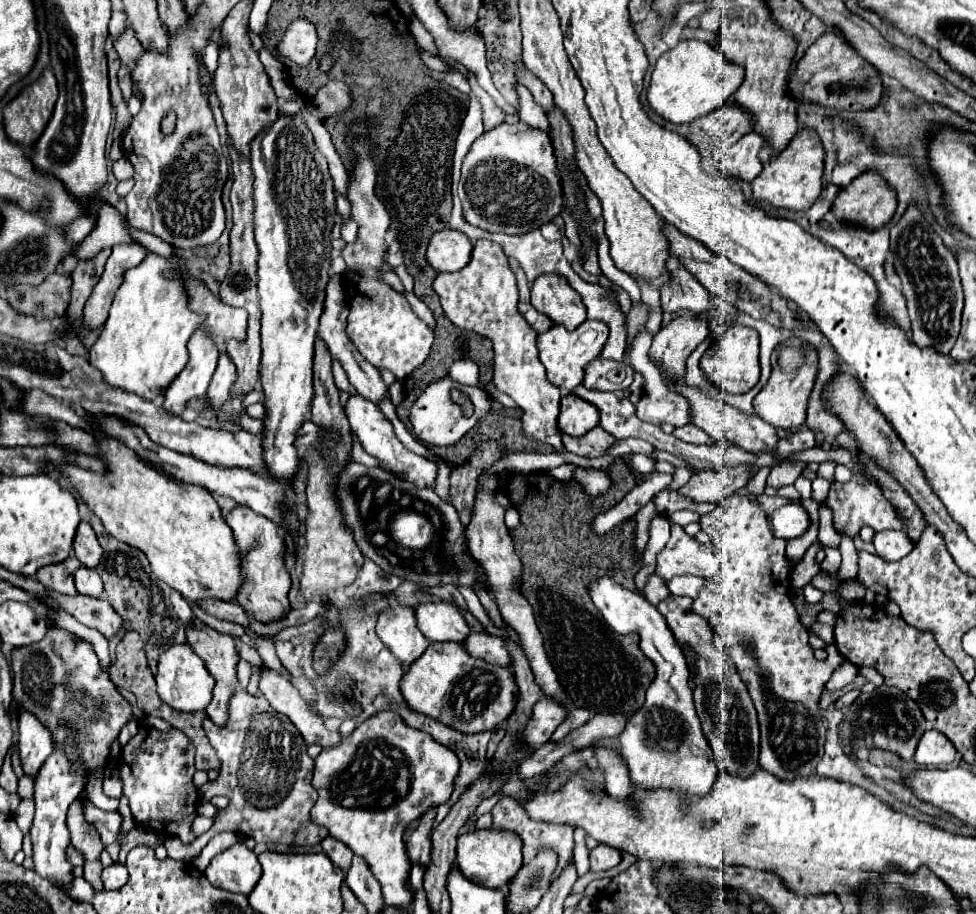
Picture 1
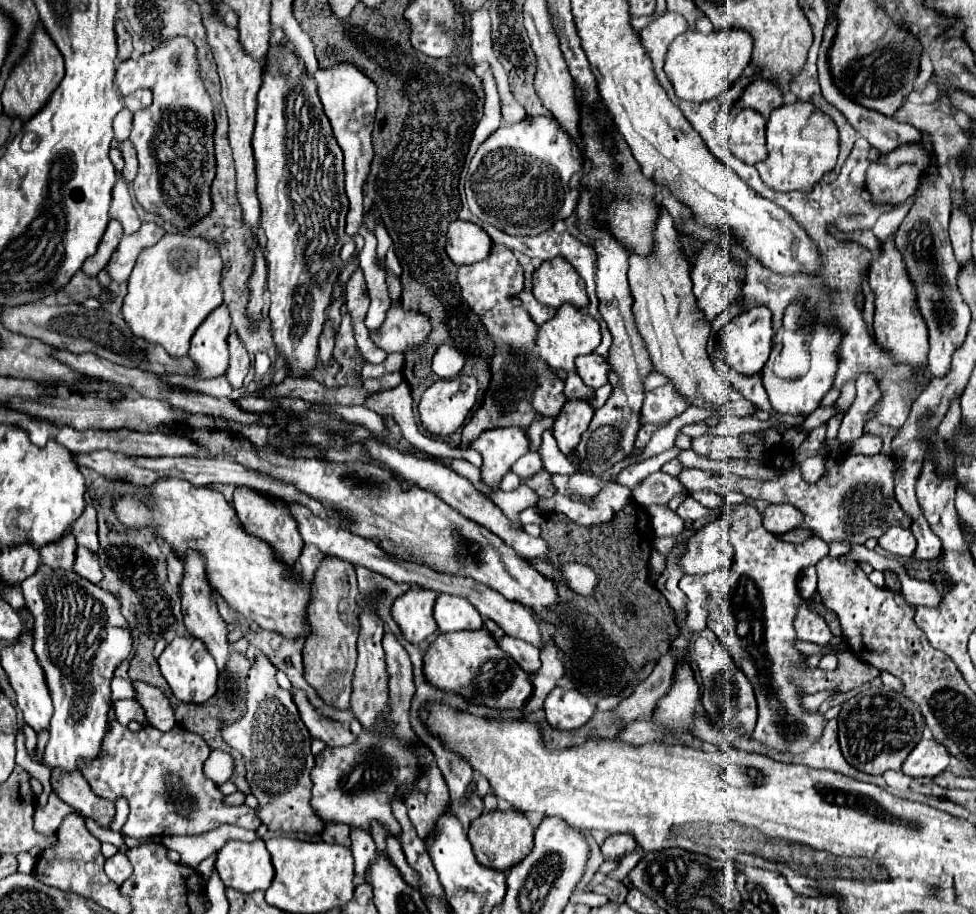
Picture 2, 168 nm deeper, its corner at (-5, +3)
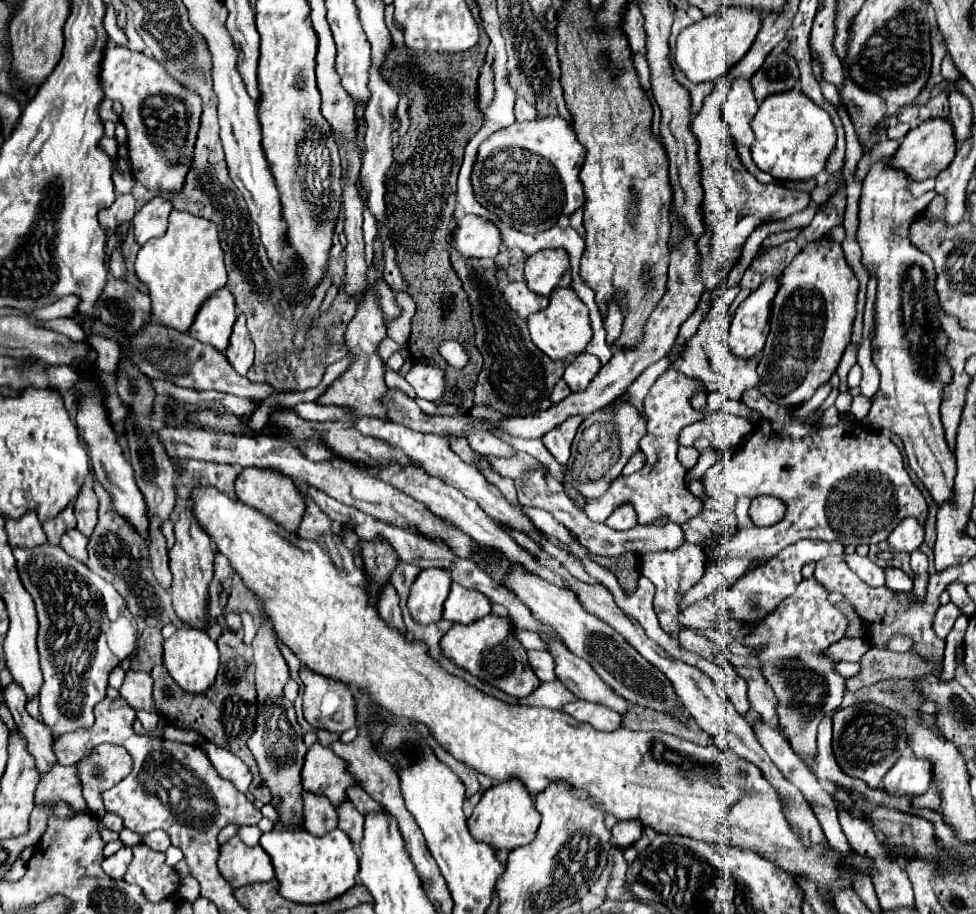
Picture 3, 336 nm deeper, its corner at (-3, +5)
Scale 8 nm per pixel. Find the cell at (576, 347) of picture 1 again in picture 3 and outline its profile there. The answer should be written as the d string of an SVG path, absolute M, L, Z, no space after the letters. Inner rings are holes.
M555 288L549 298L549 306L545 310L529 316L527 324L529 324L531 340L535 342L535 346L541 352L545 352L551 360L563 360L567 356L577 356L577 354L585 352L585 348L593 336L587 306L575 296L575 292L571 288Z

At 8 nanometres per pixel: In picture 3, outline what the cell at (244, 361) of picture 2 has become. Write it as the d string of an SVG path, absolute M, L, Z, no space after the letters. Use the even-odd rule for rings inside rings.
M239 314L235 326L233 326L233 334L231 334L231 342L225 350L225 356L227 360L231 362L231 366L241 374L245 376L247 370L253 366L253 356L255 356L255 348L253 348L253 342L247 334L247 328L245 328L245 316Z

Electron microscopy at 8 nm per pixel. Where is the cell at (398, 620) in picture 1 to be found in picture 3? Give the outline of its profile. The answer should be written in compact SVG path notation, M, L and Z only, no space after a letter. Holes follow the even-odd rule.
M439 568L421 570L411 586L407 600L411 618L423 626L439 622L443 602L449 594L449 586L451 586L449 572Z

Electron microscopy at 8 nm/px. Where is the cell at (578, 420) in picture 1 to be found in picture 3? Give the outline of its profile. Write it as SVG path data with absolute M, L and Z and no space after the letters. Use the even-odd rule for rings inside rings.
M571 416L571 420L565 420L563 424L559 424L559 428L553 428L551 432L547 432L547 436L543 436L547 450L555 456L559 464L567 464L571 442L581 422L583 422L581 416Z

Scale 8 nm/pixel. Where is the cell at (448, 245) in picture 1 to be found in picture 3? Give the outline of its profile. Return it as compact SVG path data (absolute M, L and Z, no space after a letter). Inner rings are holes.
M465 214L457 220L457 228L453 232L453 248L463 258L495 258L499 244L501 234L489 220L473 214Z

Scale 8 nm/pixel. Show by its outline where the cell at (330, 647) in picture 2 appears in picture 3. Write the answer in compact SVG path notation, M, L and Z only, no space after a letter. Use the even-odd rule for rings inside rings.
M301 666L299 678L305 686L305 694L303 694L303 712L305 712L305 720L315 726L315 728L327 728L327 730L335 730L335 732L345 732L353 726L357 726L357 714L355 714L355 696L351 694L349 686L345 686L339 680L333 678L325 678L323 674L317 674L313 670L309 670L307 666Z

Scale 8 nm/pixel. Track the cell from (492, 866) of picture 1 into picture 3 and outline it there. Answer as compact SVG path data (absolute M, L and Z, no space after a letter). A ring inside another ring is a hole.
M507 780L503 784L491 786L487 792L483 792L481 802L475 806L473 816L467 820L469 832L475 840L489 844L495 850L515 850L519 846L527 846L531 844L531 840L535 840L537 836L537 828L539 828L539 812L535 810L535 804L529 796L529 792L525 790L525 786L519 780Z

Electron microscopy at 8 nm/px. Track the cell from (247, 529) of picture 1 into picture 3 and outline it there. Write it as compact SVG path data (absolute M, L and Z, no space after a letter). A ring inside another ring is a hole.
M243 468L243 472L235 480L235 494L243 504L263 512L275 524L281 524L281 528L285 528L287 532L297 532L303 520L305 498L297 492L293 480L283 474L271 470L259 470L259 468Z

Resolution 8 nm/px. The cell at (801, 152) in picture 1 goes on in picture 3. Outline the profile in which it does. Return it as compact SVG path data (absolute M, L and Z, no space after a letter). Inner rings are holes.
M795 88L763 100L751 128L755 132L755 144L751 146L753 162L771 176L785 180L809 180L823 172L837 140L829 114Z

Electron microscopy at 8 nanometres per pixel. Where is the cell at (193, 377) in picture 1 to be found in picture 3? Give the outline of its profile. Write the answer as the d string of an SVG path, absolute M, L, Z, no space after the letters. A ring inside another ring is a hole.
M221 288L211 298L207 298L207 302L203 302L195 322L189 328L189 336L219 348L219 352L225 352L235 318L235 300L227 288Z

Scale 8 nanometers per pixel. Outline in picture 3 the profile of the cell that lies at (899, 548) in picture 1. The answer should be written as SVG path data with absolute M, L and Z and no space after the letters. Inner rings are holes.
M907 518L897 524L897 528L887 538L893 552L913 552L923 542L923 526L915 518Z

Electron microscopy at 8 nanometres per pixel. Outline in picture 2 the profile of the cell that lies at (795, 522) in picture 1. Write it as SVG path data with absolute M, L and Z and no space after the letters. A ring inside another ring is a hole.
M769 504L761 516L765 530L771 534L795 530L797 522L801 522L801 512L793 508L793 504Z

